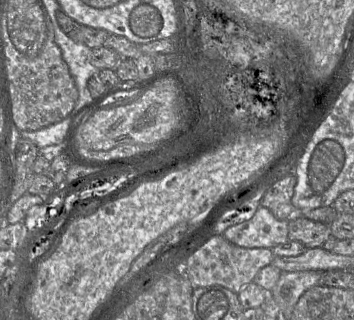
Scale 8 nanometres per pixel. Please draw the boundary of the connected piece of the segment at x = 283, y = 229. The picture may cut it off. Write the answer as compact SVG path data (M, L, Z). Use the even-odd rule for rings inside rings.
M260 206L250 220L229 227L223 236L239 247L272 249L289 240L288 220L278 220Z

